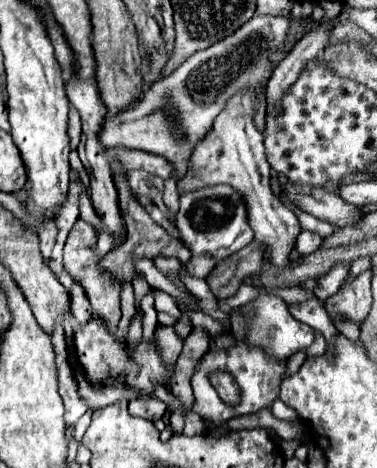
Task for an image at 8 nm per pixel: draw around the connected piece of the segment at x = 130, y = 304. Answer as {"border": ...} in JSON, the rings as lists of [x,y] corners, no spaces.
{"border":[[[130,282],[122,284],[122,320],[120,320],[120,332],[128,332],[128,324],[136,312],[136,298],[134,298],[134,288]]]}

